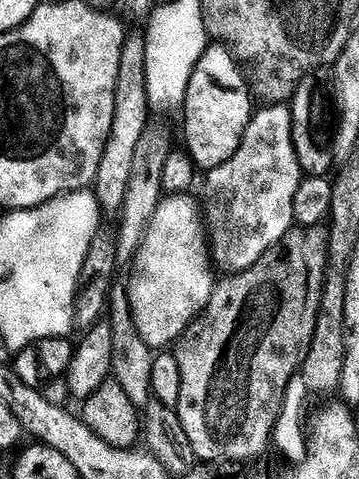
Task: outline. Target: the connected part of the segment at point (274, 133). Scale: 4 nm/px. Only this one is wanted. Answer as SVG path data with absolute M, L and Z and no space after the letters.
M271 105L268 109L260 108L247 128L239 150L216 165L219 166L207 177L207 201L211 204L209 241L213 246L214 264L219 264L224 269L222 272L228 275L244 272L263 260L296 224L299 188L303 186L305 172L299 149L295 146L295 117L290 107Z

